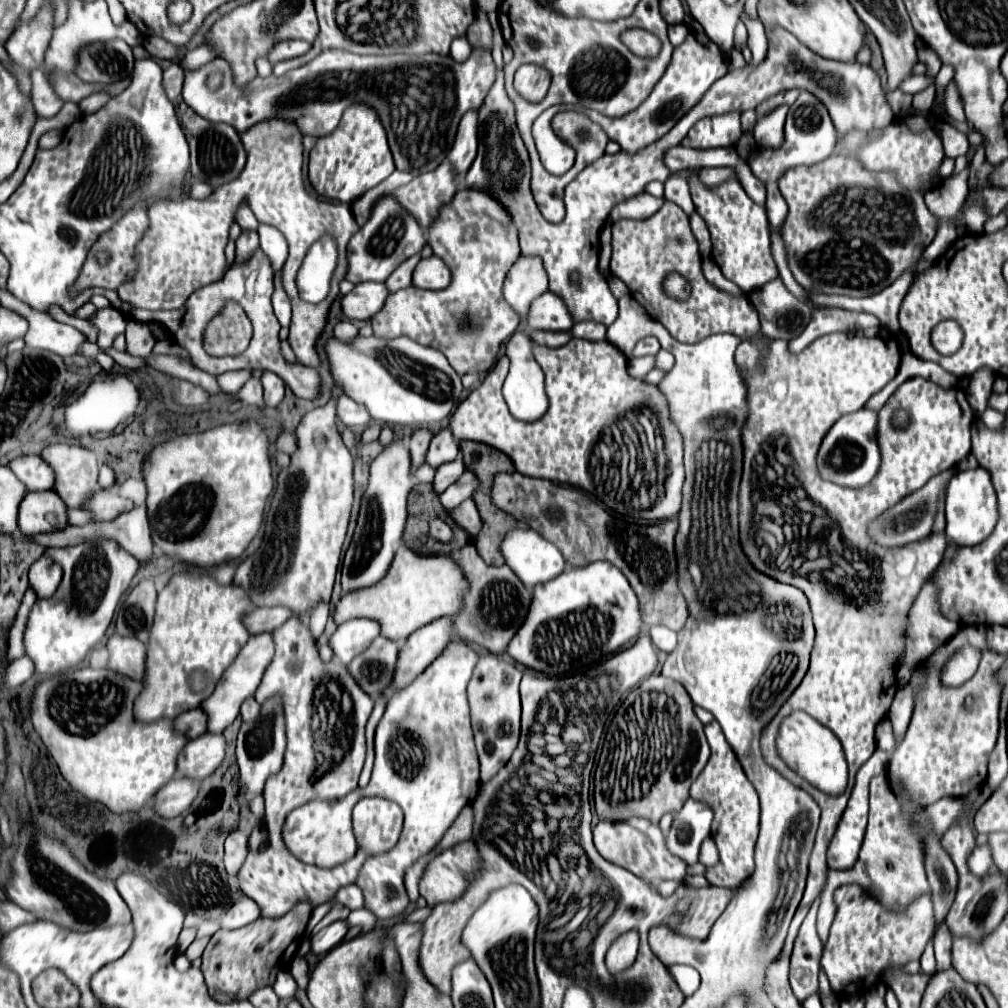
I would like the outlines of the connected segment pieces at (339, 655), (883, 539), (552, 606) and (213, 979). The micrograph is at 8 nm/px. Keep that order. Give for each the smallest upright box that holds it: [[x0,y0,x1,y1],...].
[[330,618,380,664],[868,470,954,548],[508,562,640,676],[202,902,312,1002]]

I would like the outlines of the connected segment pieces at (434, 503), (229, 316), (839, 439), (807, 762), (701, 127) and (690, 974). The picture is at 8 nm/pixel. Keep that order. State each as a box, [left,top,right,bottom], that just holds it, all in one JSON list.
[[404,484,470,554],[204,302,252,356],[816,408,880,488],[778,712,848,780],[682,114,740,148],[668,964,700,996]]

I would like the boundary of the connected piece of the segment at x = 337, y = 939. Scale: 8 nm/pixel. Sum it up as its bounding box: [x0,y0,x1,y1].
[310,920,348,954]

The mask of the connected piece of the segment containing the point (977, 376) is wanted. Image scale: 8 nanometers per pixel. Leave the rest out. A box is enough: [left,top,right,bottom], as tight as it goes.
[968,368,996,414]

